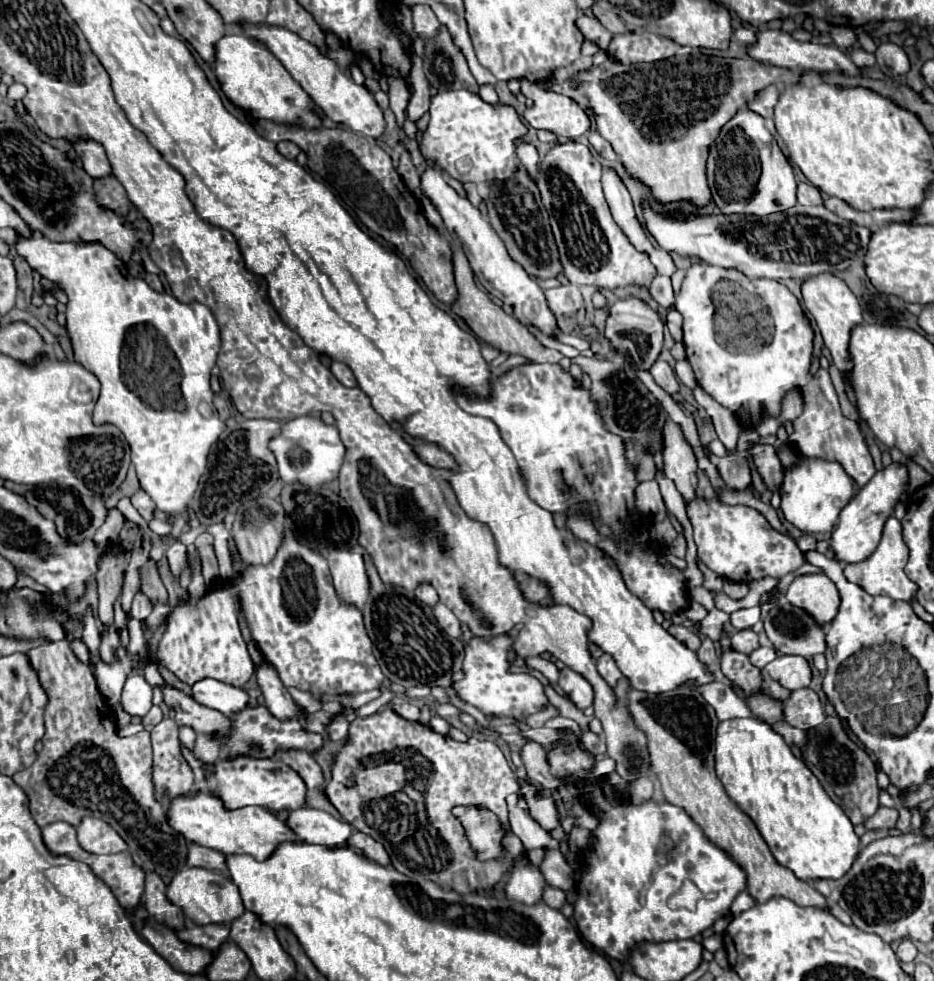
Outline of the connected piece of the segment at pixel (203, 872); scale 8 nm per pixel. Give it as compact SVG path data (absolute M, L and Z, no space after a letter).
M190 867L190 869L178 871L166 889L166 897L170 899L170 903L178 905L184 911L184 915L196 925L230 923L234 917L240 917L244 913L238 887L228 877L222 877L220 873L210 869Z

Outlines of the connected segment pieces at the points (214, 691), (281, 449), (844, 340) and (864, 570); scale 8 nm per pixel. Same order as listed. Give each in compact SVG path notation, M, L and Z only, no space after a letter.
M200 679L192 685L192 699L198 701L200 705L206 705L210 709L216 709L224 715L232 715L238 713L242 709L246 709L248 705L248 695L234 687L234 685L226 685L222 681L216 679Z
M296 417L284 423L282 433L270 441L270 449L276 455L280 477L284 483L296 483L296 481L302 485L330 483L338 477L344 459L344 445L340 441L338 429L314 417Z
M818 273L812 275L808 279L802 281L802 299L804 299L804 307L812 313L812 317L816 319L816 325L822 333L824 345L828 347L828 351L832 353L832 361L834 365L846 373L850 371L850 353L848 353L848 341L850 341L850 329L858 323L862 323L862 311L858 305L858 299L854 297L854 293L848 289L848 285L832 275L832 273Z
M890 517L884 525L884 531L882 531L882 539L876 547L876 551L860 561L860 563L846 563L844 565L844 577L850 581L850 583L856 583L860 585L864 591L868 591L870 595L886 595L886 597L892 597L892 599L900 599L900 601L906 601L910 603L918 591L918 585L914 585L906 573L904 573L904 565L908 561L908 547L902 539L902 525L896 517Z

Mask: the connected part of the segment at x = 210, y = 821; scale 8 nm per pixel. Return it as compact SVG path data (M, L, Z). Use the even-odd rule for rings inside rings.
M208 791L198 793L186 793L180 797L174 797L166 809L168 825L182 833L188 841L198 841L198 845L206 845L210 849L216 849L220 853L246 853L252 855L258 861L264 861L274 853L274 845L278 841L294 841L296 835L286 829L286 823L276 819L270 811L264 807L240 807L234 811L228 811L220 797L210 795Z

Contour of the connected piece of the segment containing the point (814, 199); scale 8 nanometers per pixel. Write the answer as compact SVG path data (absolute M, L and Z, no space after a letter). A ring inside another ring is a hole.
M798 183L796 197L798 197L800 205L820 205L822 203L820 191L814 185L810 185L810 183Z

